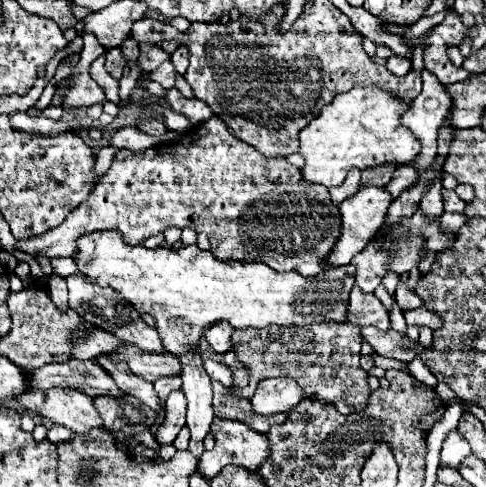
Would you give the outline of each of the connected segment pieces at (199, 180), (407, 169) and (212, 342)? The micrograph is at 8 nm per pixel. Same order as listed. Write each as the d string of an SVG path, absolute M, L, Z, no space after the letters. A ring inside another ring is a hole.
M211 116L207 122L205 122L200 128L197 129L193 142L185 144L183 140L173 140L173 142L167 142L167 144L159 144L159 146L151 146L151 148L145 148L145 150L129 150L129 148L117 148L117 154L113 158L113 164L111 168L107 170L107 174L103 174L97 182L97 186L93 188L93 192L89 194L89 198L85 202L81 202L79 206L75 206L69 216L63 220L61 226L57 228L51 228L49 232L45 232L45 236L39 236L37 240L21 240L17 242L17 248L21 248L23 252L29 252L29 254L43 254L47 258L57 258L57 256L75 256L77 254L77 240L89 232L99 232L99 230L115 230L123 236L123 240L127 244L141 244L141 240L149 238L149 236L155 236L159 232L163 232L165 228L169 226L177 226L177 228L193 228L195 232L205 232L209 236L209 242L211 242L211 252L217 260L261 260L263 264L267 264L269 268L273 268L275 272L287 272L287 270L293 270L297 268L303 276L317 276L319 272L325 272L327 266L327 258L329 258L329 250L335 248L337 240L339 240L339 232L341 232L341 212L335 204L331 204L331 198L329 198L329 190L327 188L305 188L305 184L301 182L291 182L291 164L285 160L285 158L267 158L263 156L255 146L251 144L245 144L243 140L237 140L231 136L231 132L227 130L225 122L221 120L219 116Z
M399 166L393 174L393 180L387 184L389 192L393 198L401 196L405 190L409 190L413 184L417 182L417 172L413 170L413 166Z
M225 320L207 326L205 332L203 332L209 346L219 354L223 354L223 352L227 352L231 348L231 334L233 334L233 326L229 322L225 322Z

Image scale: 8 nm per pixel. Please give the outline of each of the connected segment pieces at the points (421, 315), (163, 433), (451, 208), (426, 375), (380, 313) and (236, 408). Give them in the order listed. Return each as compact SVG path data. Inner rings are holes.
M425 308L407 310L405 312L405 320L407 320L407 326L429 326L431 330L441 326L441 320L437 316L433 316L431 312L427 312Z
M173 390L165 402L165 420L161 422L161 426L157 428L157 436L155 440L159 444L171 444L179 430L185 424L185 394L183 390Z
M443 188L441 190L441 196L443 196L443 204L445 204L445 212L461 212L467 208L467 202L463 202L455 190L447 190Z
M417 356L417 358L411 360L407 366L409 366L409 372L411 372L415 378L419 378L419 380L423 380L423 384L429 384L431 388L435 388L437 378L435 378L435 374L429 370L429 366L425 364L423 358Z
M357 286L349 294L349 322L357 326L375 326L379 330L389 330L389 312L375 294L365 294Z
M213 380L213 410L217 416L221 418L231 418L231 420L239 420L249 428L255 428L257 432L267 432L269 424L281 422L283 414L275 414L275 416L255 416L251 410L249 400L239 400L235 398L227 386L223 386L219 380Z

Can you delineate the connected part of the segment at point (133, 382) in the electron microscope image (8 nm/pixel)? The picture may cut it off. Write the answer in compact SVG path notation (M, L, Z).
M100 355L94 361L109 373L109 376L115 380L115 384L119 386L119 390L135 396L145 406L149 406L155 414L161 412L161 402L157 392L153 390L153 384L133 374L125 362L114 364L106 355Z

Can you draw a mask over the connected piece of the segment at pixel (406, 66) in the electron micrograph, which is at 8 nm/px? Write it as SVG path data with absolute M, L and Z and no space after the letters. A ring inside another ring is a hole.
M391 56L391 58L387 60L387 68L389 68L389 72L393 72L395 76L405 76L405 72L411 70L411 64L409 64L409 60L401 60L401 56Z

